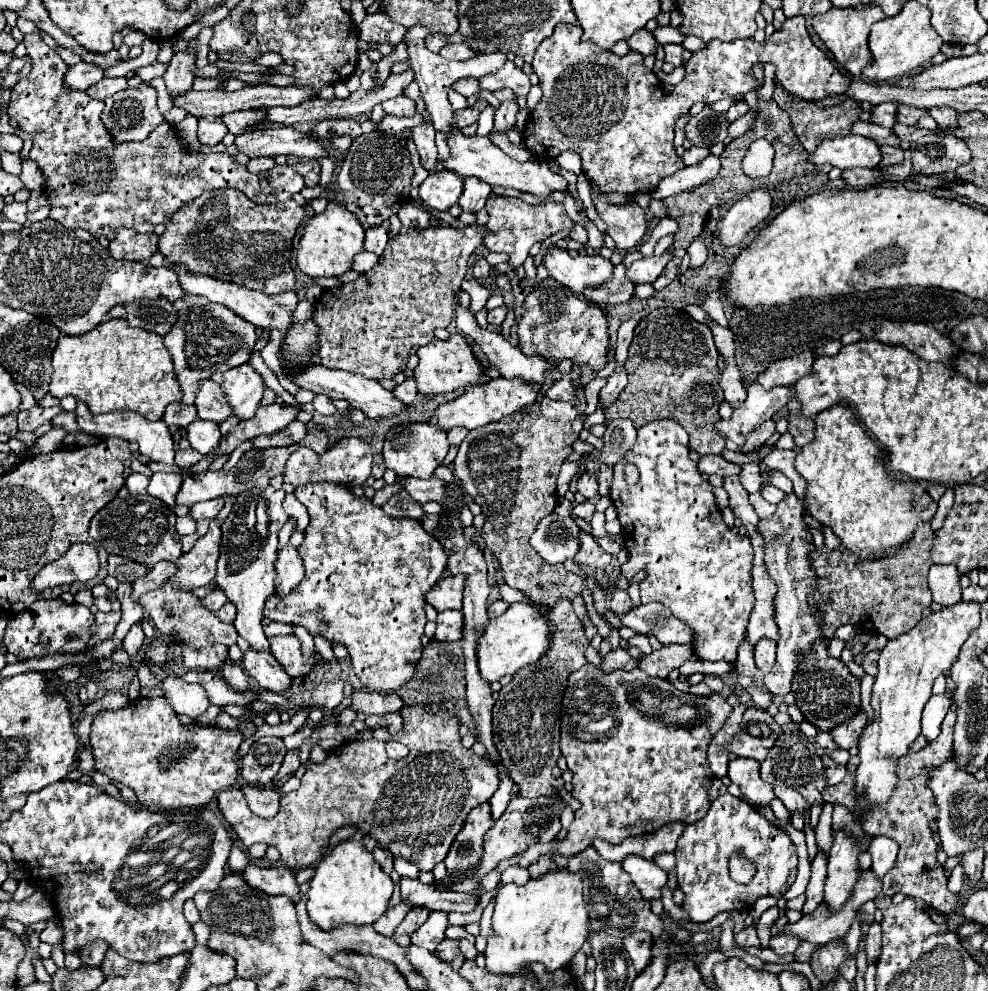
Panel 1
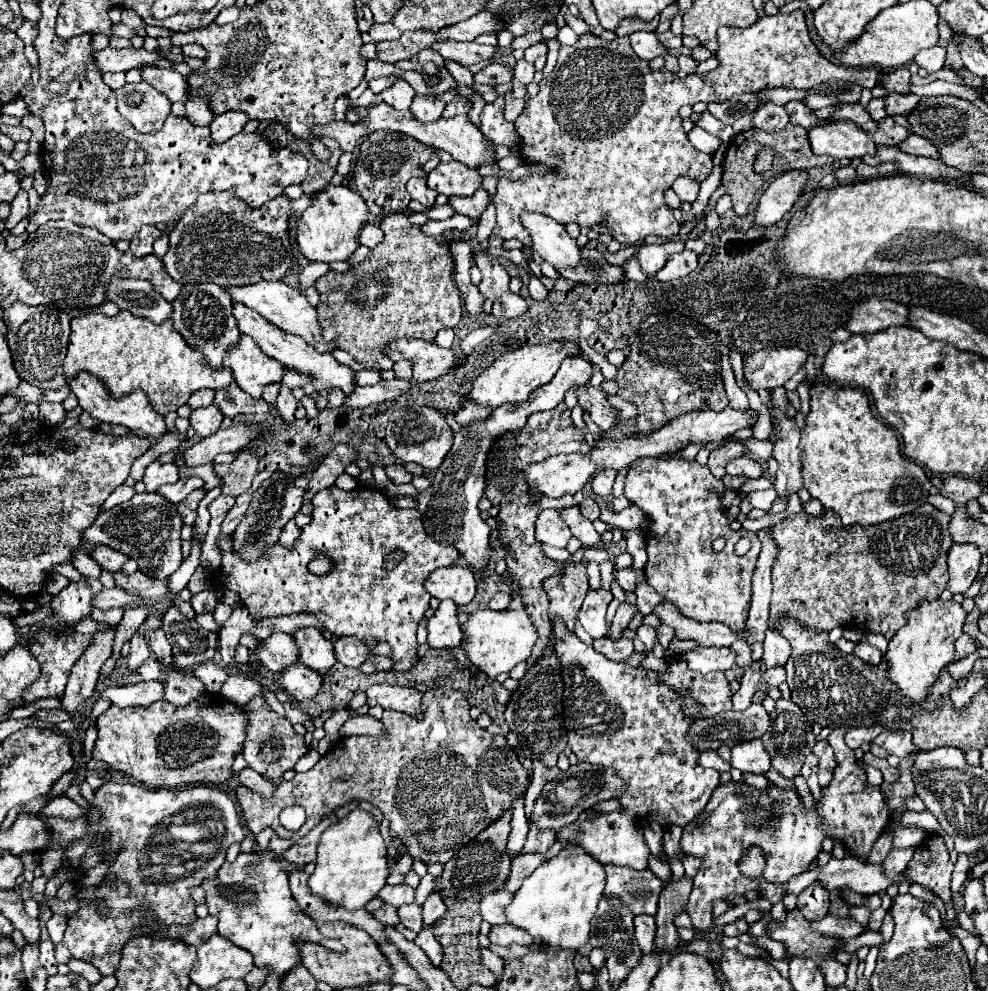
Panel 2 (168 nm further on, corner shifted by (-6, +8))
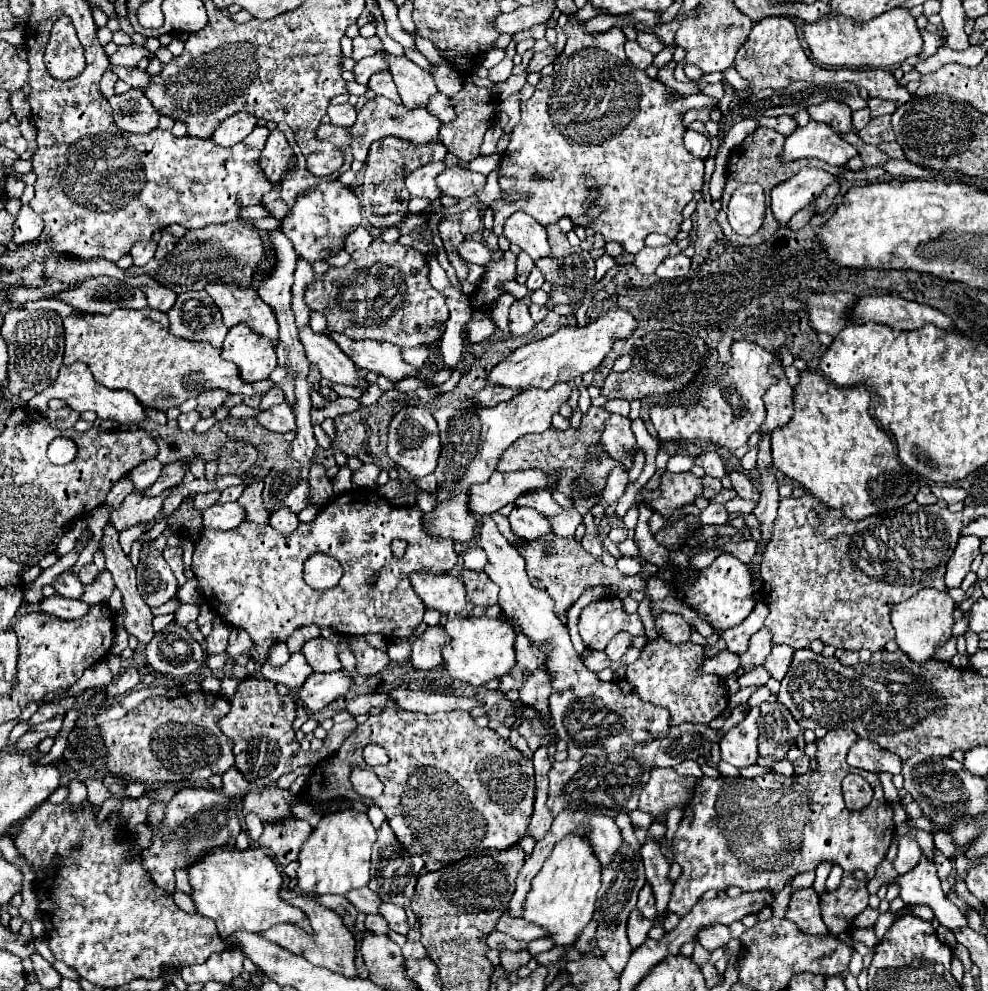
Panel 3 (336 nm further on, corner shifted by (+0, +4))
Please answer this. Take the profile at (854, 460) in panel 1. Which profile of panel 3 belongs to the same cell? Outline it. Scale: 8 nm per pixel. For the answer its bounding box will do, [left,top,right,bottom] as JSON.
[771,370,917,520]

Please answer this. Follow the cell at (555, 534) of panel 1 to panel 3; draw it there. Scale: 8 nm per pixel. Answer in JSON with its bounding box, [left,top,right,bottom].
[509,506,551,540]

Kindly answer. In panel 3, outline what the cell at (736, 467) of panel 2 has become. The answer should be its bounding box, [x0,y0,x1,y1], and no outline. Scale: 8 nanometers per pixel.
[729,472,759,502]

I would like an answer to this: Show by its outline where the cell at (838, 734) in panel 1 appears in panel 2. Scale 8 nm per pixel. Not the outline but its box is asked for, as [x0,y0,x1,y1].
[845,726,881,748]

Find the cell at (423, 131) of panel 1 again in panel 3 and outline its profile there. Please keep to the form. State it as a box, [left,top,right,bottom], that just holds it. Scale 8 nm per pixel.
[383,54,437,108]

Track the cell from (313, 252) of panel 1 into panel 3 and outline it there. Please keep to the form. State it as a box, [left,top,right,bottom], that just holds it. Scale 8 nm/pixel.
[281,180,361,262]

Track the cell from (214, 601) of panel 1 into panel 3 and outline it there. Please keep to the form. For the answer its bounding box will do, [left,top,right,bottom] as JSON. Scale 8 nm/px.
[173,604,199,628]

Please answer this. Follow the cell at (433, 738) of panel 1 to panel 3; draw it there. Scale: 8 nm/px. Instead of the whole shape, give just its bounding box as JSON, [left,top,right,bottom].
[243,708,535,872]

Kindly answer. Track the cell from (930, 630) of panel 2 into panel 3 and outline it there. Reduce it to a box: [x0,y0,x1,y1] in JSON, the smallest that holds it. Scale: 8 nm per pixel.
[891,588,955,664]

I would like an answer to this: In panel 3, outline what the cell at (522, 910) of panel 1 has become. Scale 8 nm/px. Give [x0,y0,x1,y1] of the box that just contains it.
[523,832,601,946]

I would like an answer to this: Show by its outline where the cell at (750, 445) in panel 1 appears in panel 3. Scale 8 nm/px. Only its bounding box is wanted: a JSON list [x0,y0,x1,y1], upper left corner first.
[695,450,725,478]

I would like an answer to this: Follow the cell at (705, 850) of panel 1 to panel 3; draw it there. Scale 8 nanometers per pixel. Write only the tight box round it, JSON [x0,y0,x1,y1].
[669,728,895,936]

